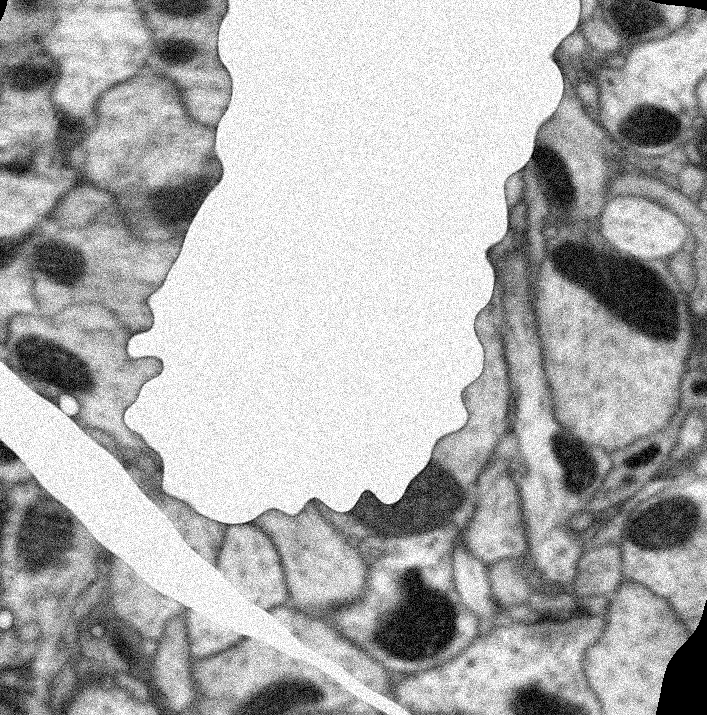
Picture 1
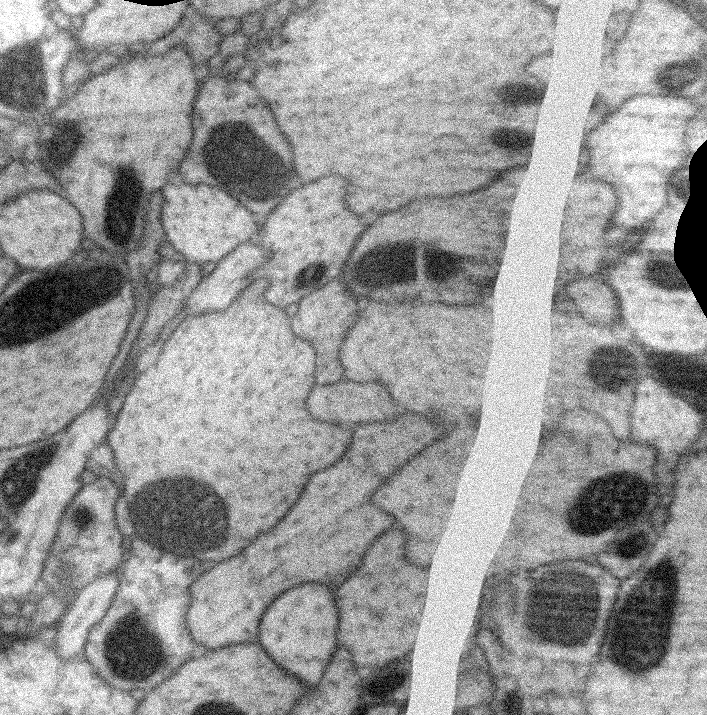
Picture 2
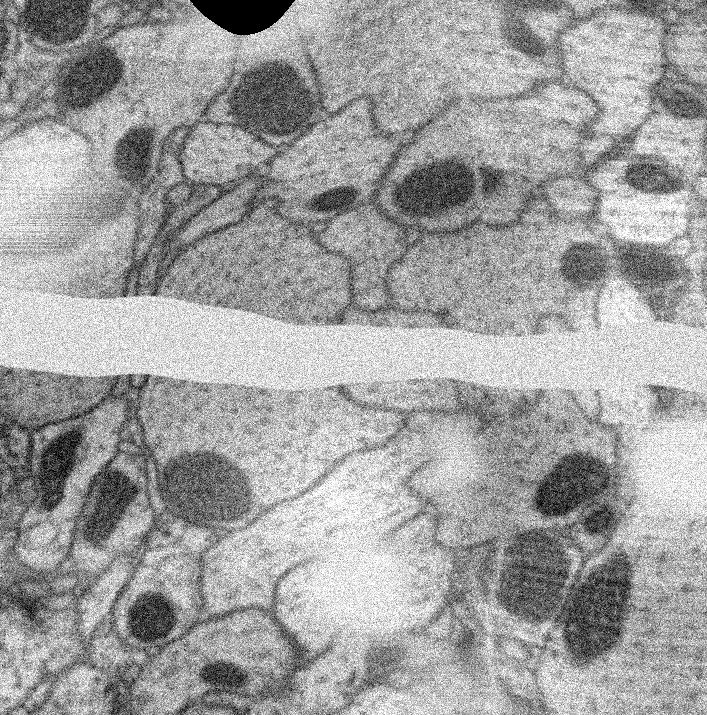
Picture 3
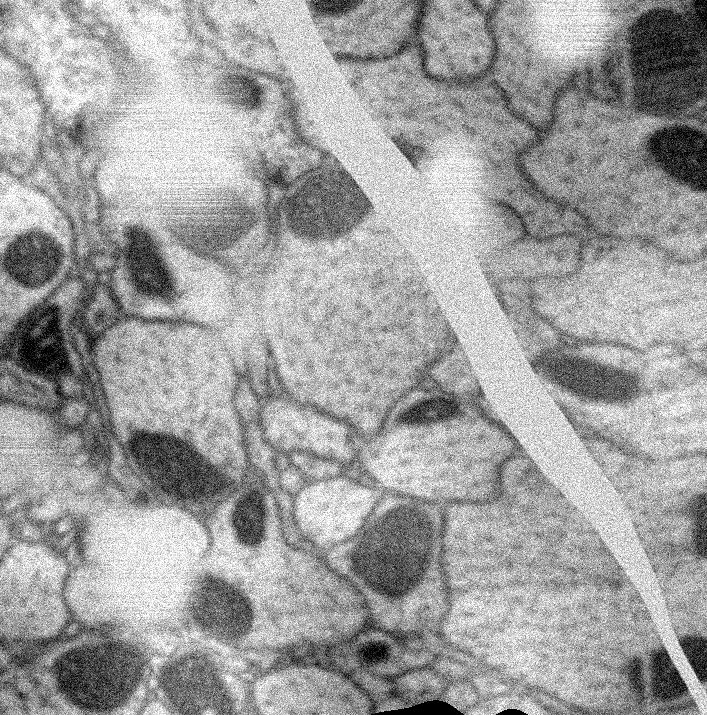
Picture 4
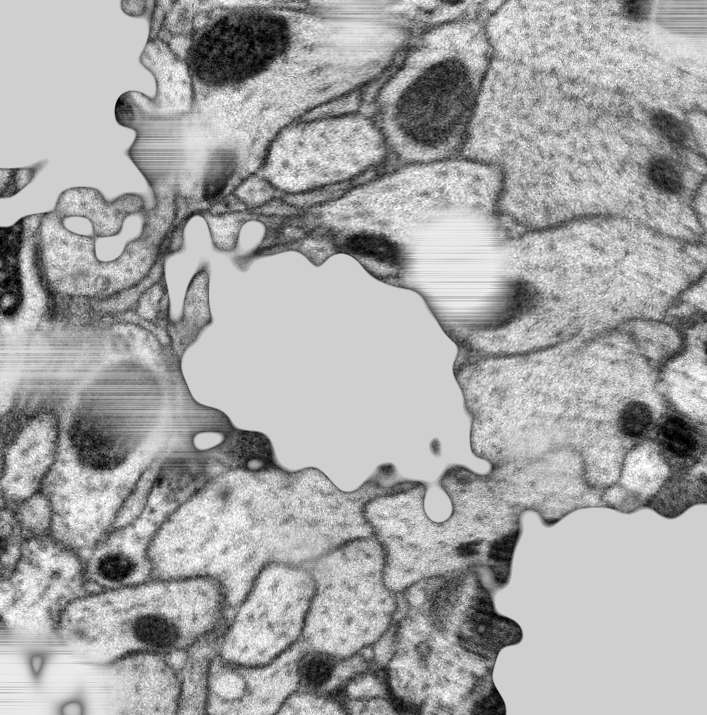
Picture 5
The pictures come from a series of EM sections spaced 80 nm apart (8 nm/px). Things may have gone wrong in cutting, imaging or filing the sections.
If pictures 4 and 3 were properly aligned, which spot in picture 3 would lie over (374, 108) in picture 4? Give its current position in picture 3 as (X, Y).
(223, 564)

